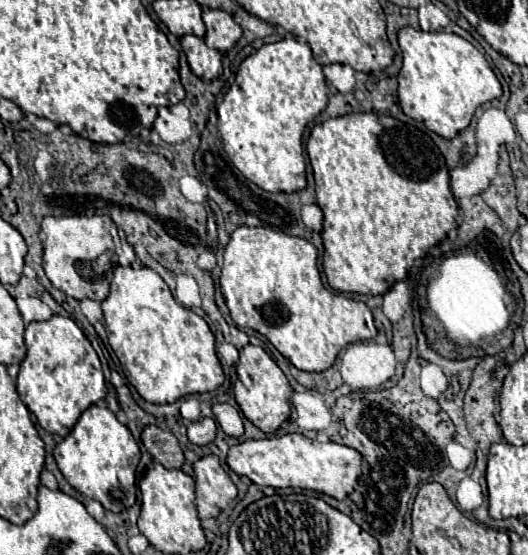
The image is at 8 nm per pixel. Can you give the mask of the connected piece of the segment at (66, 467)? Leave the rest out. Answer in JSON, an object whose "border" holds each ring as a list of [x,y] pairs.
{"border":[[[88,407],[64,441],[56,445],[54,459],[66,481],[76,491],[100,501],[104,509],[122,513],[136,503],[136,467],[140,463],[140,447],[128,427],[118,423],[108,407]]]}

